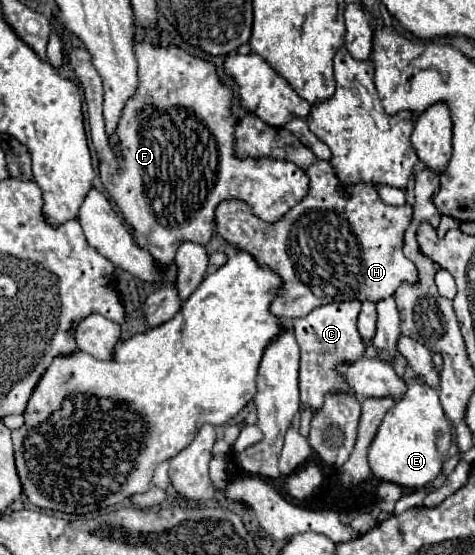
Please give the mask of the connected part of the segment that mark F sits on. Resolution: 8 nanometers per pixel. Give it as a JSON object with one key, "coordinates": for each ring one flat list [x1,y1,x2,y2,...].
{"coordinates":[[162,33,160,47,150,43,136,43,136,59,140,87,124,107,122,123,118,127,122,147,114,149,108,143,108,135,104,131,102,79,92,65,92,57,86,49,76,49,70,55,74,73,84,89,90,137,100,161,100,181,120,209,136,243,152,255,158,267,168,267,174,263,180,243,192,241,206,245,210,241,214,233,214,211,216,205,224,199,242,199,258,217,274,223,306,195,310,179,298,165,282,159,238,159,234,155,234,117,230,111,232,91,220,83,214,63,192,57,186,51,174,47,168,33]]}

